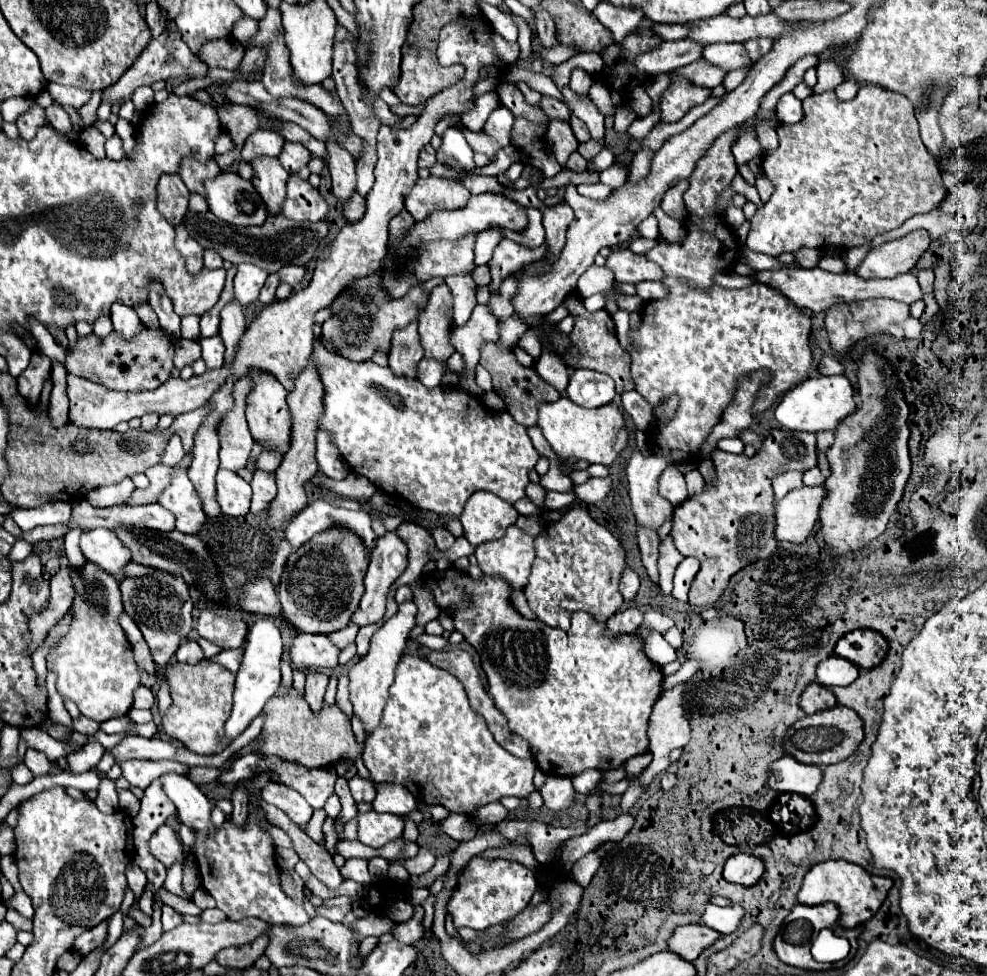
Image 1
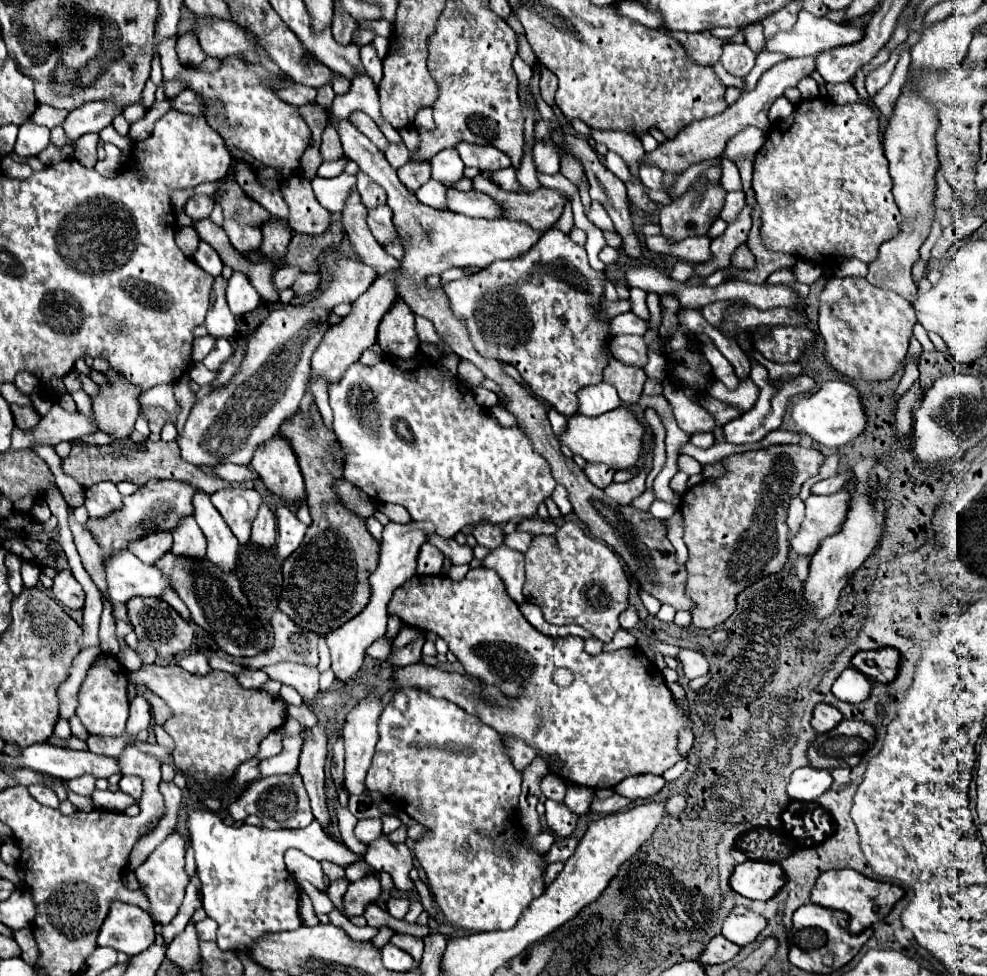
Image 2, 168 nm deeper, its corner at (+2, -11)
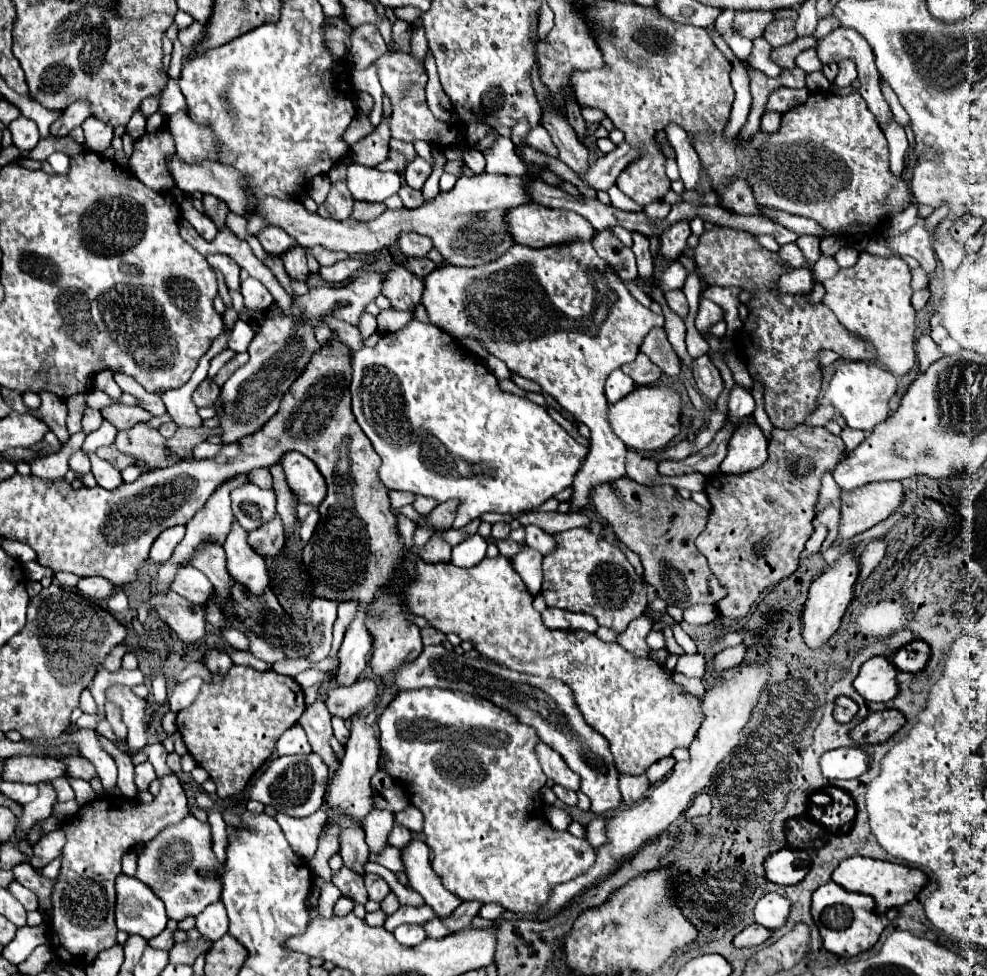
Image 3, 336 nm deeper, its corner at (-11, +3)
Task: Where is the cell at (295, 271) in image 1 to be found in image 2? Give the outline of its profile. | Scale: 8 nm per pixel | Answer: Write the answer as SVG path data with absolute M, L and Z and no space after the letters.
M301 274L301 276L293 282L291 290L295 292L295 296L305 296L305 294L315 292L317 286L319 286L319 278L317 278L317 274Z

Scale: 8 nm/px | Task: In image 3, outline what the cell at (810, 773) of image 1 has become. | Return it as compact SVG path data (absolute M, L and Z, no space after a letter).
M848 746L848 748L836 748L826 752L820 758L822 774L828 780L852 780L862 776L870 768L870 756L860 750L858 746Z

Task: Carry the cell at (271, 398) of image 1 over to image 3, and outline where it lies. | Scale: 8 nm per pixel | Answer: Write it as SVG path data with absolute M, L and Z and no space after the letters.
M286 452L280 464L284 468L286 482L296 494L298 502L320 506L326 498L326 480L316 468L316 464L298 452Z

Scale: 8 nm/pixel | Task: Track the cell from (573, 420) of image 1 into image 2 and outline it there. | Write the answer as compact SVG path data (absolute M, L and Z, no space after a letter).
M623 406L601 414L597 418L585 418L581 414L573 414L567 418L567 428L563 434L557 436L559 444L567 446L573 454L579 454L591 464L607 464L611 470L625 470L631 468L641 452L641 438L643 438L643 426L637 422L637 418Z

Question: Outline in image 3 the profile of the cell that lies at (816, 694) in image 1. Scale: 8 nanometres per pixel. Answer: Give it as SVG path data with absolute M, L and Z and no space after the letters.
M840 696L836 700L836 708L834 708L834 718L836 722L840 724L846 724L850 722L858 712L858 704L852 700L852 698L846 698L846 696Z

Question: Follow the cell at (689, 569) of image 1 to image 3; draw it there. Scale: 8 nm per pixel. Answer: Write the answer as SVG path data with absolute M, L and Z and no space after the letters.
M692 606L684 612L684 622L688 624L708 624L714 622L718 610L714 606Z

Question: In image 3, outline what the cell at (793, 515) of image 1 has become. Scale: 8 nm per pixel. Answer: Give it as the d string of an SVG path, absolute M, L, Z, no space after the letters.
M872 482L858 490L842 494L840 540L850 540L856 534L892 516L904 502L902 482Z

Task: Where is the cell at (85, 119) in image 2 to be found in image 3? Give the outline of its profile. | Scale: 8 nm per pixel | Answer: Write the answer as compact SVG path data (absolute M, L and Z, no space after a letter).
M74 102L62 112L58 122L50 126L50 136L68 136L68 132L80 126L88 116L90 116L90 106L86 106L86 102Z

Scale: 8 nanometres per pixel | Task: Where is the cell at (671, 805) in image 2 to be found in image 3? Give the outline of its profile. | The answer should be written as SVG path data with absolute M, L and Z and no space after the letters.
M702 792L702 794L694 800L694 804L686 810L686 816L688 816L688 818L692 818L692 816L708 816L710 810L712 810L710 798L708 798L708 794Z

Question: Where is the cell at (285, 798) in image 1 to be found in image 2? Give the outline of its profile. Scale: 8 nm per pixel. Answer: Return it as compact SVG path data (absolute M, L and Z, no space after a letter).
M269 776L259 778L245 792L227 808L229 816L233 820L243 822L249 814L255 814L261 818L265 828L307 828L315 818L309 806L309 796L303 788L303 782L299 776Z

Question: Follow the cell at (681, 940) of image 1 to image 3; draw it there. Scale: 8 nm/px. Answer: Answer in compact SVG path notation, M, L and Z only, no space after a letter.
M750 924L750 926L746 926L746 928L734 938L734 946L736 946L736 948L758 946L758 944L764 944L770 936L772 936L772 930L768 930L766 926Z

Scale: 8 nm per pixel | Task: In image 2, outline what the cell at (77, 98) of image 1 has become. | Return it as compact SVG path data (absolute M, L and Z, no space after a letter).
M43 104L43 106L39 106L39 108L33 112L31 120L37 122L37 124L41 124L41 126L53 128L53 126L57 126L57 124L63 124L63 120L67 118L67 114L69 114L67 110L59 110L59 108L53 108L53 106Z

